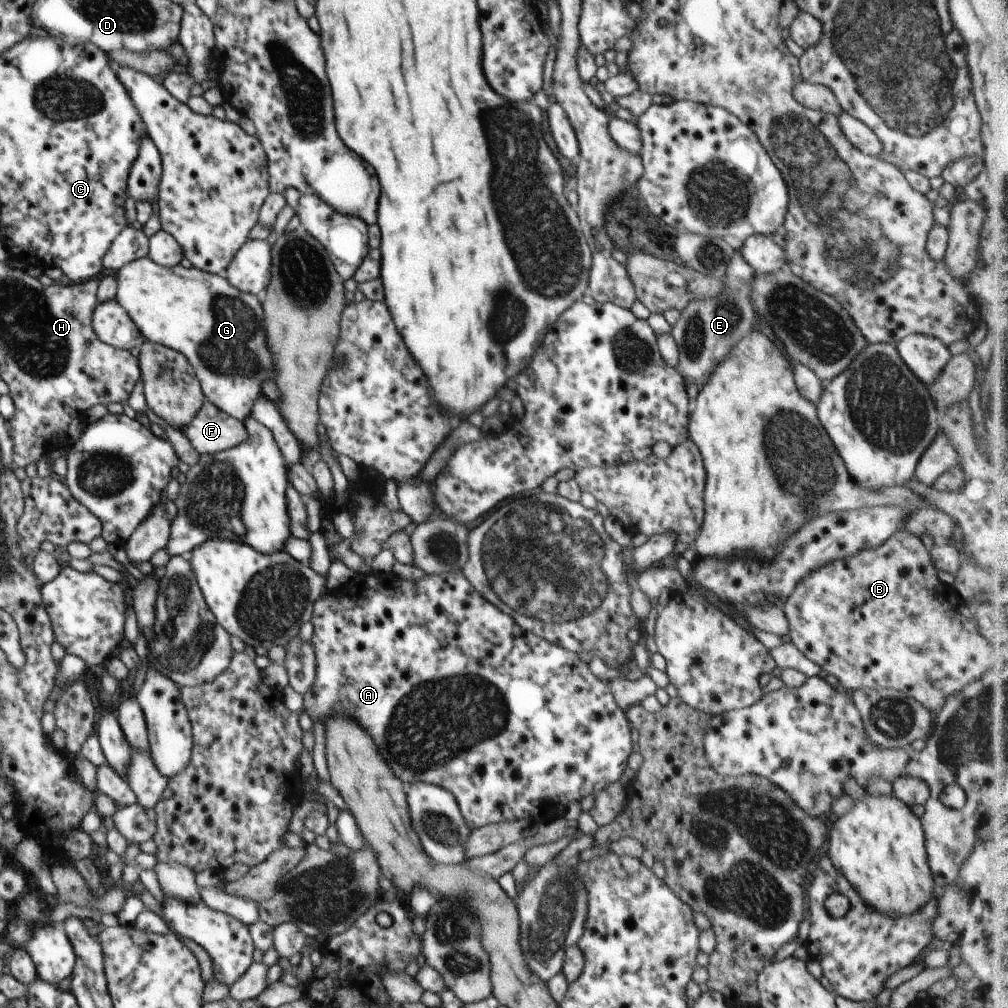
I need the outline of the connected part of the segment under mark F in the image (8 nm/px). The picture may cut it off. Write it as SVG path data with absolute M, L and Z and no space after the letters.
M206 401L196 416L183 428L177 428L200 454L212 456L232 449L248 439L244 421L218 410Z

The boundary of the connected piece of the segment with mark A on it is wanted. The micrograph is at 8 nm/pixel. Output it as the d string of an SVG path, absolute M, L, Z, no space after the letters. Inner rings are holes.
M462 571L426 574L419 580L404 580L398 588L390 588L378 580L377 573L356 574L354 582L346 583L338 592L323 596L314 604L311 617L314 625L314 653L316 654L316 682L304 694L303 712L322 724L334 712L344 712L356 720L372 736L380 756L398 779L406 786L414 782L424 782L448 790L466 820L468 828L483 828L490 824L510 822L510 820L530 820L532 826L538 826L557 818L563 818L568 805L587 796L595 796L614 782L619 782L629 765L632 752L632 725L614 701L610 680L596 677L589 664L582 661L576 652L552 644L534 632L522 630L510 617L496 606L487 602ZM504 692L506 692L506 732L504 732Z

